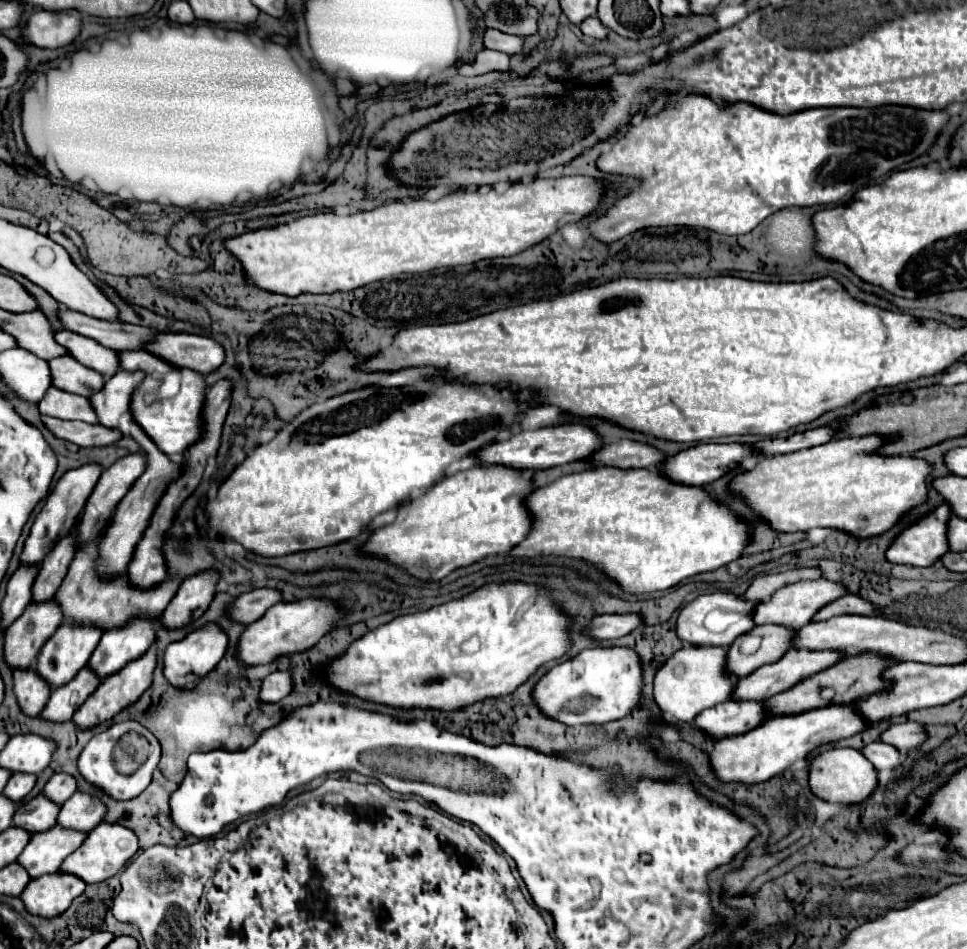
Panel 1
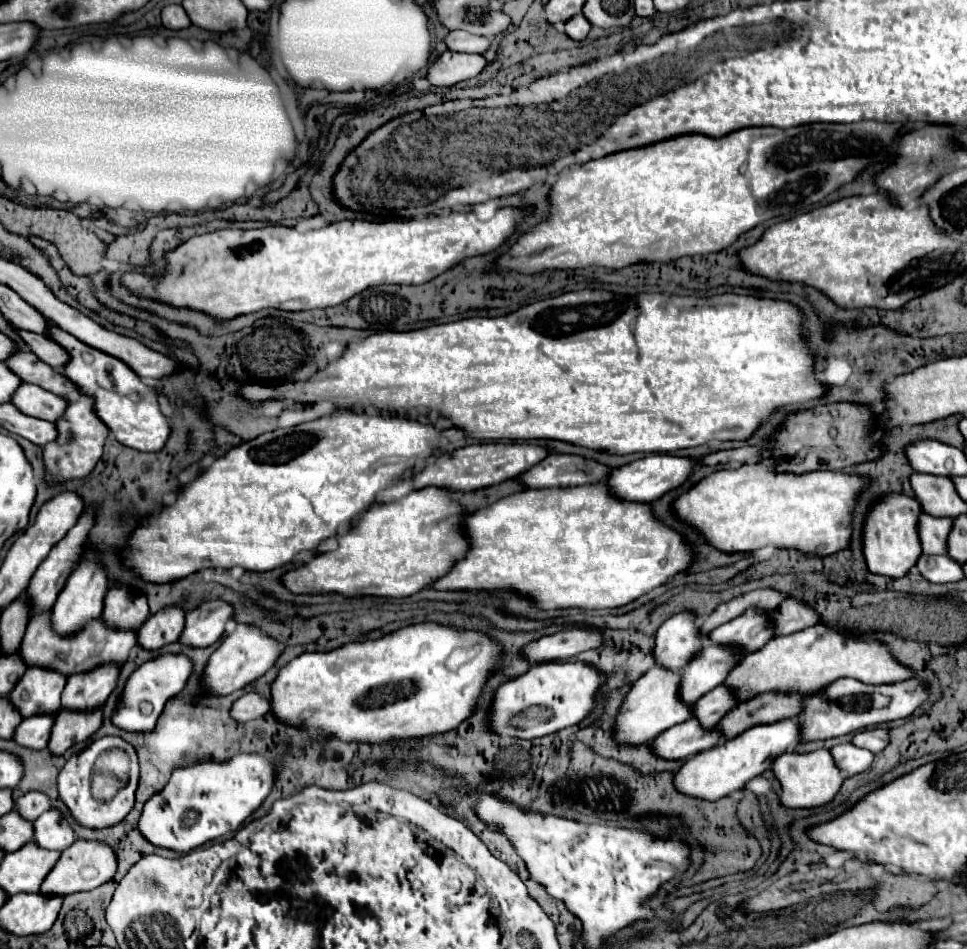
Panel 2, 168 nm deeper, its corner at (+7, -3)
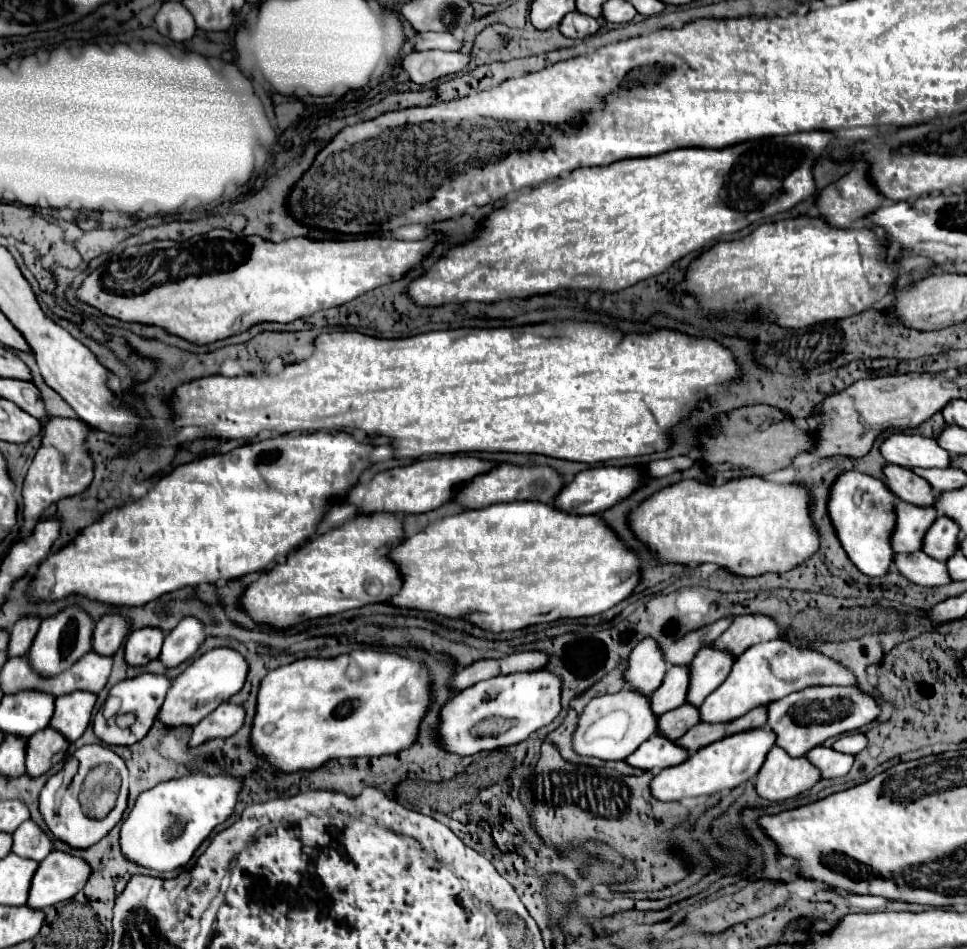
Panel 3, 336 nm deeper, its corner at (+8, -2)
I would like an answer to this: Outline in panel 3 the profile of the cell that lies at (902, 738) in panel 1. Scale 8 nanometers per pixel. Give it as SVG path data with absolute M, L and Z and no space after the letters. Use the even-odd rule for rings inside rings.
M855 731L855 733L847 733L847 735L839 737L831 747L835 751L839 751L839 753L857 755L859 751L863 751L867 747L867 739L865 739L865 735L861 731Z

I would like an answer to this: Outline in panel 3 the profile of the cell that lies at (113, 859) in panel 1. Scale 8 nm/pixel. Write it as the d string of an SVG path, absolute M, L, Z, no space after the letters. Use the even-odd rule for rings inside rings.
M51 851L37 867L31 887L27 907L45 909L59 901L71 899L89 879L89 867L85 867L81 857L71 853Z

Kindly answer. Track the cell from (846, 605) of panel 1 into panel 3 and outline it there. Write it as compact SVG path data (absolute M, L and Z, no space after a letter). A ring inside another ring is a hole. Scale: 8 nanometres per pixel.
M745 615L733 619L733 623L723 631L723 635L713 643L713 649L727 651L733 657L739 657L743 651L757 643L779 639L777 627L773 627L771 617L763 615Z

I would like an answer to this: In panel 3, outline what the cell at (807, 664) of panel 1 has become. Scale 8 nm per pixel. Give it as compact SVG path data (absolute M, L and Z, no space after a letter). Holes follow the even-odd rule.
M685 703L685 705L681 705L657 719L657 733L669 741L675 741L681 735L685 735L685 731L689 731L689 727L693 727L697 723L699 723L697 721L697 707Z

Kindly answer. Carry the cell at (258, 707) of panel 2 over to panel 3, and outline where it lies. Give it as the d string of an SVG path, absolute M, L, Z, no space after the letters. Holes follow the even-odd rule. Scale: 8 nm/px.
M221 703L213 713L209 713L205 719L201 719L193 727L189 747L199 747L211 739L231 737L233 733L237 733L241 729L243 719L245 719L243 707L237 707L231 703Z

